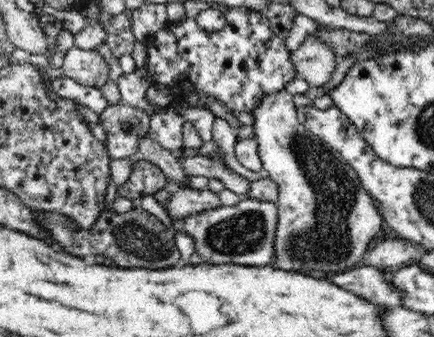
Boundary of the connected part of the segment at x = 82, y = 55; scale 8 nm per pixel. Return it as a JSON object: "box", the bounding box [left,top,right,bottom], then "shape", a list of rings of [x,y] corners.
{"box":[62,46,109,88],"shape":[[[76,46],[66,51],[64,64],[62,64],[63,76],[71,78],[82,86],[100,88],[109,80],[109,69],[102,55],[92,50],[82,50]]]}

